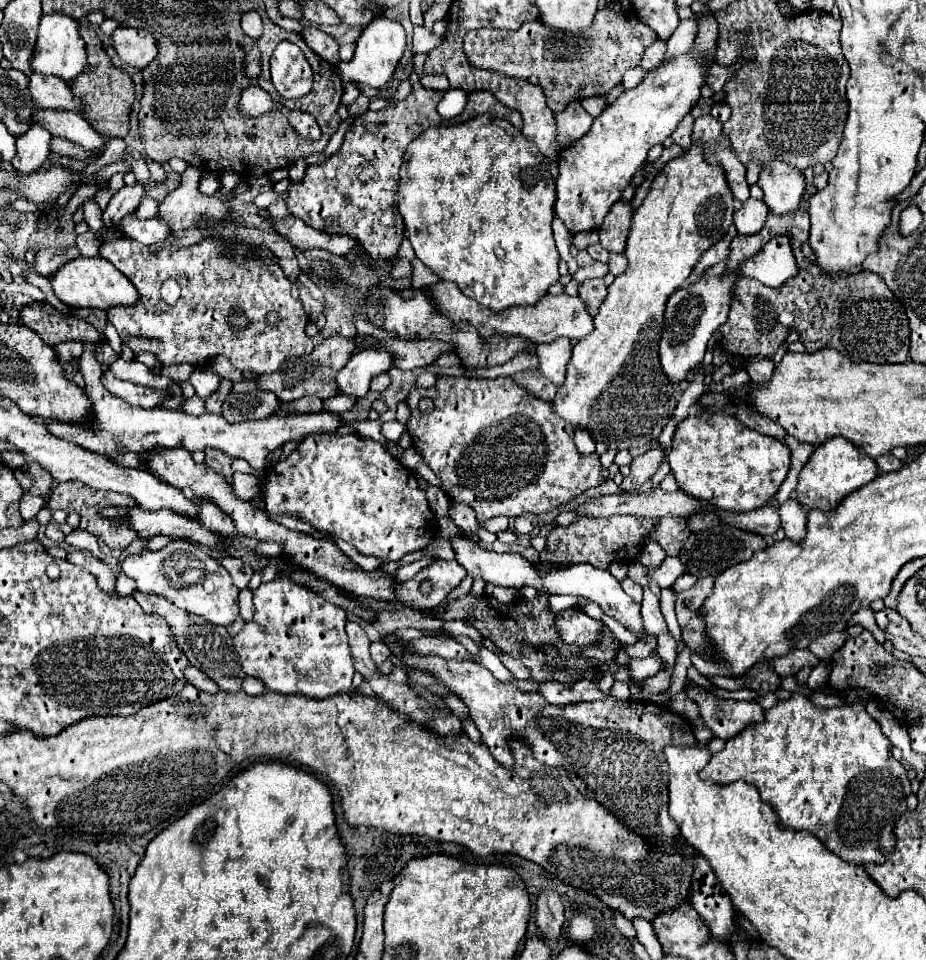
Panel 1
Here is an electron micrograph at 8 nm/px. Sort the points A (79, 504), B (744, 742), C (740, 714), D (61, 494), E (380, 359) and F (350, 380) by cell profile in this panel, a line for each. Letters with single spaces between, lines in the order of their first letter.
A D
B
C
E F

